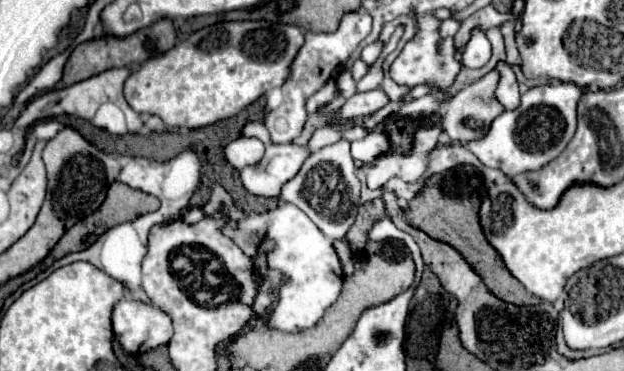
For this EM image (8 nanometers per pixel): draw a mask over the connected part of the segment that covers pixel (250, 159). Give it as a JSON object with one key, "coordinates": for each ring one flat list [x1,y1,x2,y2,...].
{"coordinates":[[237,139,225,147,225,157,235,169,257,165,265,153,265,145,259,139]]}

